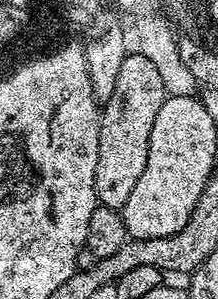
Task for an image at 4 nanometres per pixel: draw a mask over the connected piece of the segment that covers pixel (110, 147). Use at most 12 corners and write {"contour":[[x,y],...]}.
{"contour":[[132,53],[104,104],[96,194],[119,210],[148,166],[167,93]]}

